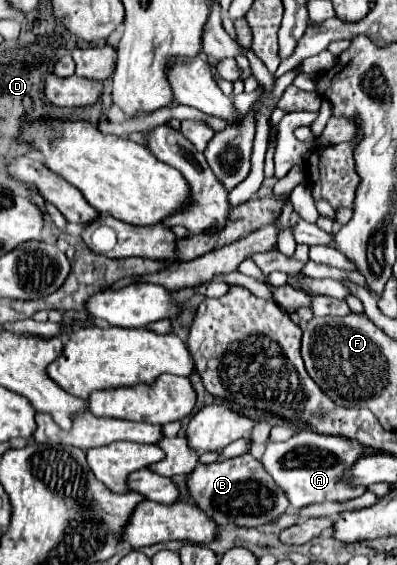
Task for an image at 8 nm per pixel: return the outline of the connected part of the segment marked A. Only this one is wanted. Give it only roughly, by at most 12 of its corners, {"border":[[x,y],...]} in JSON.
{"border":[[307,430],[268,443],[262,463],[292,507],[348,501],[344,473],[370,449]]}

